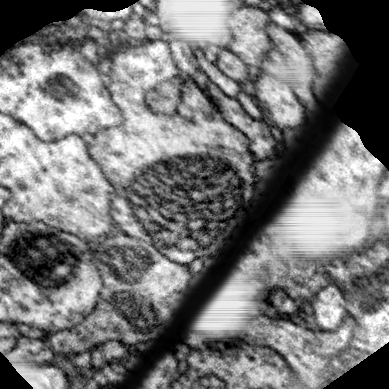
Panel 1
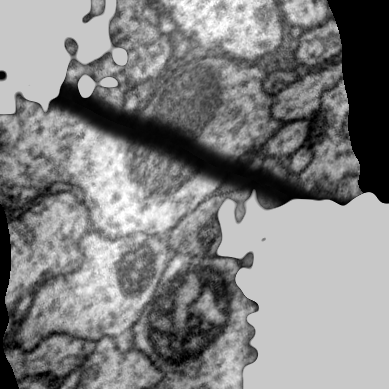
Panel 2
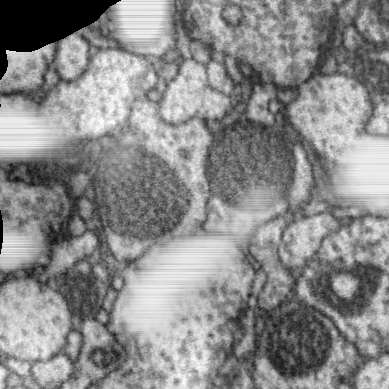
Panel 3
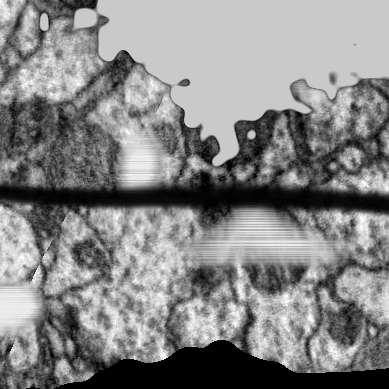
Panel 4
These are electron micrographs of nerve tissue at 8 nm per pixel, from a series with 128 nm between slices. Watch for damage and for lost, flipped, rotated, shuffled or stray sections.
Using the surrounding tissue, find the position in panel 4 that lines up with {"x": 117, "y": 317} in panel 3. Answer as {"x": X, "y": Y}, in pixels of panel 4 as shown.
{"x": 93, "y": 217}

